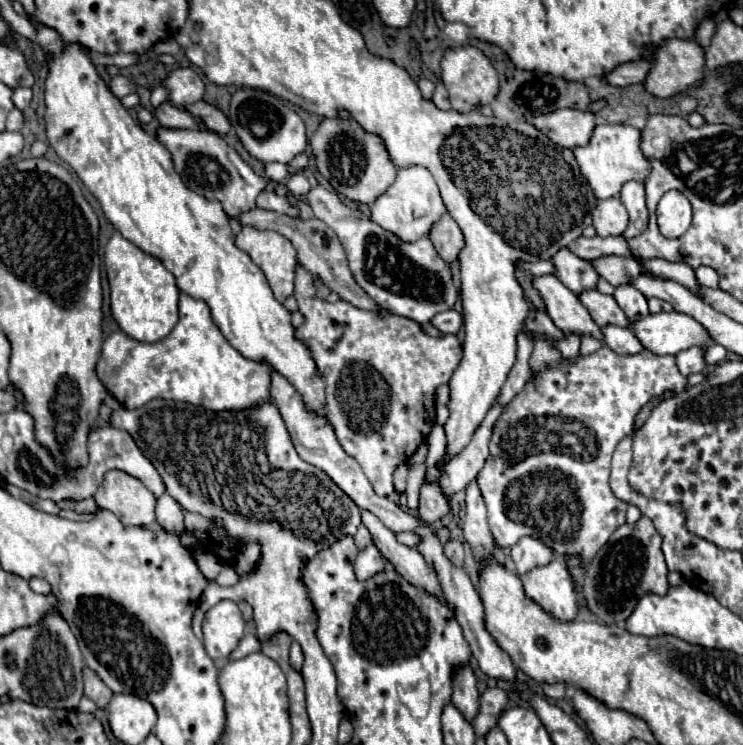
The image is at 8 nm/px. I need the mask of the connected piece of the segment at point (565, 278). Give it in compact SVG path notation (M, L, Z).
M567 248L559 250L553 256L555 264L555 276L573 292L581 294L585 290L595 290L599 282L599 274L593 270L593 266L575 254L571 254Z

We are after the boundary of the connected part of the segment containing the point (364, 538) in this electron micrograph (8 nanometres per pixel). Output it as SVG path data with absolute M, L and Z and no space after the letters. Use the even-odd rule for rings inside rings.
M361 524L359 526L359 530L357 530L357 534L355 534L355 544L357 544L357 548L359 550L363 550L363 548L367 548L369 544L373 544L373 540L371 540L371 534L369 534L369 530Z

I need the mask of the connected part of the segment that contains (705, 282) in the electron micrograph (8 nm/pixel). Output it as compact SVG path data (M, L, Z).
M699 266L699 268L695 270L695 276L697 276L697 280L699 280L699 284L701 284L701 286L718 288L718 274L713 270L713 268L709 268L709 266Z

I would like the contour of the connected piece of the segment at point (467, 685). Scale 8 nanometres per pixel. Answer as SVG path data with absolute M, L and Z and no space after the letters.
M463 666L453 676L453 696L451 704L457 704L459 712L465 712L465 720L473 722L479 708L479 692L477 682L469 666Z

